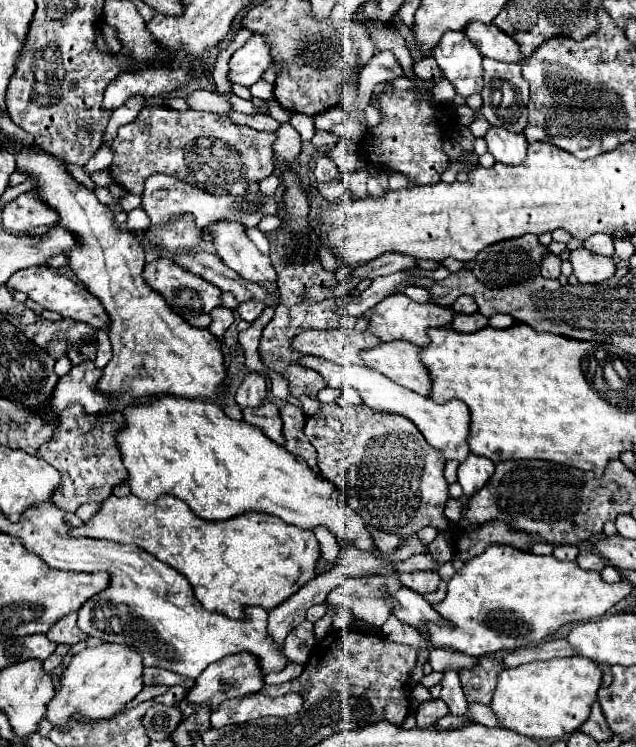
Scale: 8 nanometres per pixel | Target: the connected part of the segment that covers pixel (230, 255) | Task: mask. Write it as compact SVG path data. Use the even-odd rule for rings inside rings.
M220 219L208 225L208 229L214 237L216 253L224 261L224 265L254 283L276 279L276 271L270 263L270 257L262 255L258 247L248 239L246 225L238 221Z

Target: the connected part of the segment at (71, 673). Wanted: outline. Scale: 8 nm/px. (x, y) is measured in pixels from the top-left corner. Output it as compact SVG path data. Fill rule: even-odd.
M104 643L100 647L90 647L76 653L62 675L62 687L48 705L48 719L54 727L66 729L68 719L74 713L82 713L90 719L104 719L116 715L128 701L132 701L144 687L142 683L142 655L138 649L128 645Z

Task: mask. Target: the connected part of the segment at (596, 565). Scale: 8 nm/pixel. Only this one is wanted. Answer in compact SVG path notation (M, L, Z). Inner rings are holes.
M580 551L578 555L578 565L582 569L594 569L594 571L602 571L606 567L606 559L596 555L596 553L590 553L590 551Z

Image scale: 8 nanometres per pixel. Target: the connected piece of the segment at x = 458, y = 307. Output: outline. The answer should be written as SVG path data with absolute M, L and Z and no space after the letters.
M462 295L462 297L458 297L458 299L454 301L452 309L454 309L456 313L466 313L466 315L472 315L472 313L474 313L474 299L472 299L470 295Z

